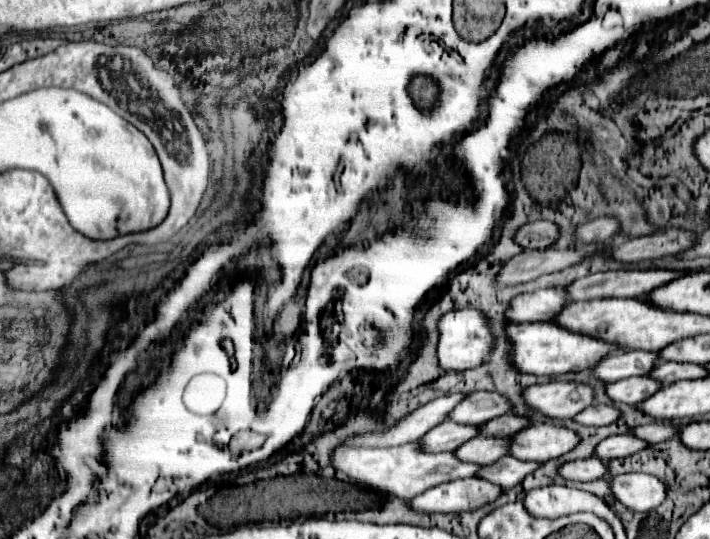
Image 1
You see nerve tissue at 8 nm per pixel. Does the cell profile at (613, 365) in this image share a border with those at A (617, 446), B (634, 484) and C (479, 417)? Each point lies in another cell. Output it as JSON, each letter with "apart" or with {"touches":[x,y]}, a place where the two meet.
{"A":"apart","B":"apart","C":"apart"}

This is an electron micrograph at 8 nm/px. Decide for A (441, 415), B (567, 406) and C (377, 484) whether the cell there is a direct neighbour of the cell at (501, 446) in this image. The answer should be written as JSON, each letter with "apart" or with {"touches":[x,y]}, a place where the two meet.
{"A":"apart","B":"apart","C":{"touches":[468,460]}}

